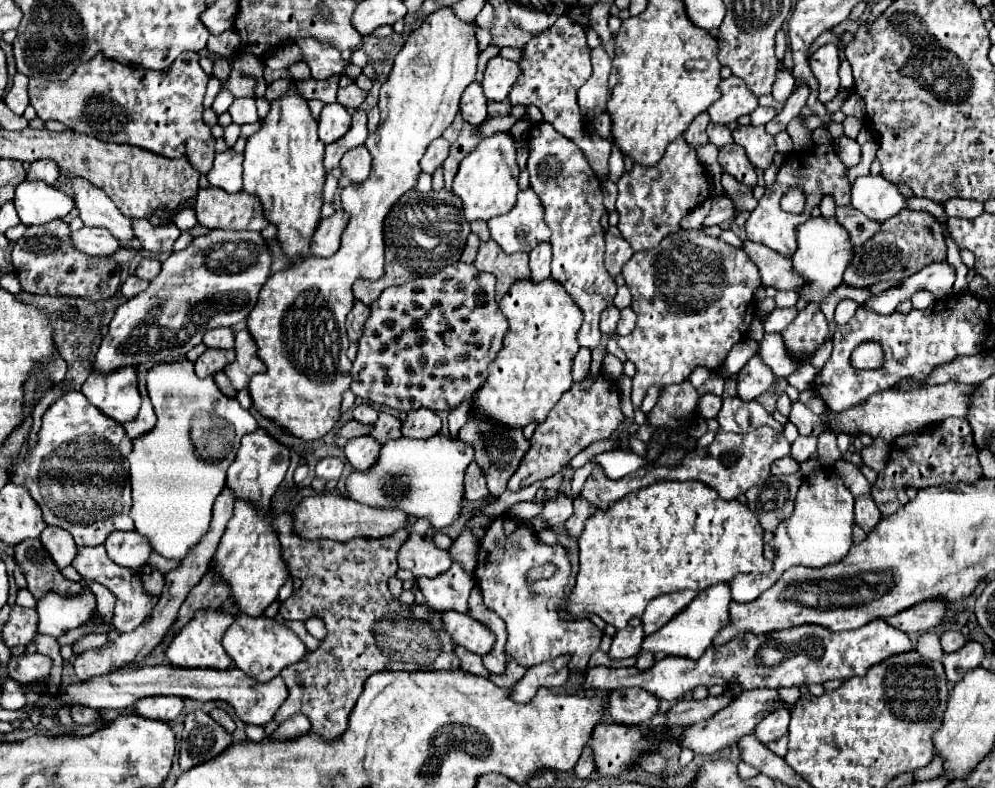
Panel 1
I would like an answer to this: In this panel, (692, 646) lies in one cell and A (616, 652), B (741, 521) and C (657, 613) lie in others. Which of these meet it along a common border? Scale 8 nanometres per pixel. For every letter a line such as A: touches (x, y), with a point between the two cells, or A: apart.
A: touches (641, 644)
B: touches (712, 585)
C: touches (674, 617)

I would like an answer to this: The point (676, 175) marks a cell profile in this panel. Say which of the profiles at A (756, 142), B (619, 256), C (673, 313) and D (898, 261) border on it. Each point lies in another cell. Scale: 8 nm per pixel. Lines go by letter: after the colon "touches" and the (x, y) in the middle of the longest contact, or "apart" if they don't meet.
A: apart
B: touches (624, 239)
C: touches (658, 243)
D: apart

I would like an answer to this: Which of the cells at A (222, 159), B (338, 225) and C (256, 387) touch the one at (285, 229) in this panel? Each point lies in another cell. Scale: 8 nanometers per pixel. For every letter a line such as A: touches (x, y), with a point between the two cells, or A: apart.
A: touches (242, 171)
B: touches (311, 236)
C: touches (300, 257)

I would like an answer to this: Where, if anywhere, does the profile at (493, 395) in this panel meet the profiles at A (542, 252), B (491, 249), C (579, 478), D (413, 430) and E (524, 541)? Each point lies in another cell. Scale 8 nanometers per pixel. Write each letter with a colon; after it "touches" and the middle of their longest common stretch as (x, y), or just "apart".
A: touches (538, 281)
B: touches (511, 284)
C: apart
D: apart
E: apart

